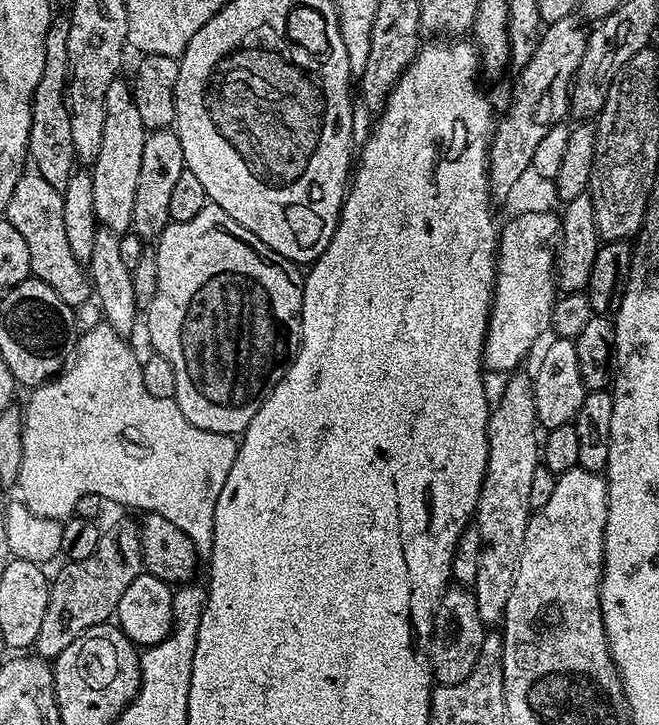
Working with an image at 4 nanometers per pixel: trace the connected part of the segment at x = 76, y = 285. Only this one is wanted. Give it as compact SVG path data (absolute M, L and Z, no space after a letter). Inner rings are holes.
M35 170L25 171L18 178L18 186L14 186L14 194L10 194L10 202L6 209L6 219L18 234L26 241L30 249L31 275L37 280L46 282L74 310L80 310L87 300L93 299L92 282L88 278L85 265L74 258L70 251L70 241L66 239L66 226L62 223L63 195L46 178L42 178Z

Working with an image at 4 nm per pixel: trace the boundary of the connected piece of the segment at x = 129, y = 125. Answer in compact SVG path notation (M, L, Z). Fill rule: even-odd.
M117 78L106 86L106 126L102 130L102 150L90 165L94 182L94 214L97 225L117 234L127 233L134 218L134 193L138 191L138 173L142 167L142 146L146 129L134 106L129 81Z

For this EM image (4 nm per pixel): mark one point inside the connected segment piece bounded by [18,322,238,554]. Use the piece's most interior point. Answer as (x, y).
(93, 428)

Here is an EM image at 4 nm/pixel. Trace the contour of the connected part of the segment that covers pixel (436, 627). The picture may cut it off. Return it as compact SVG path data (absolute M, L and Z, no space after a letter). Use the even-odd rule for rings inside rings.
M449 586L436 604L436 615L432 618L432 634L427 645L428 660L432 664L432 675L437 685L462 682L474 670L482 642L486 635L486 625L478 614L475 594L464 586Z

